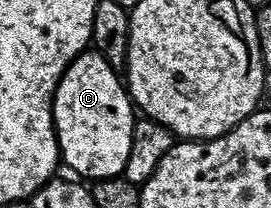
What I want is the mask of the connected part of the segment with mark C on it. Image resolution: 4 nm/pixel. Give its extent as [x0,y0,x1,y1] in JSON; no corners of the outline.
[54,50,136,182]

